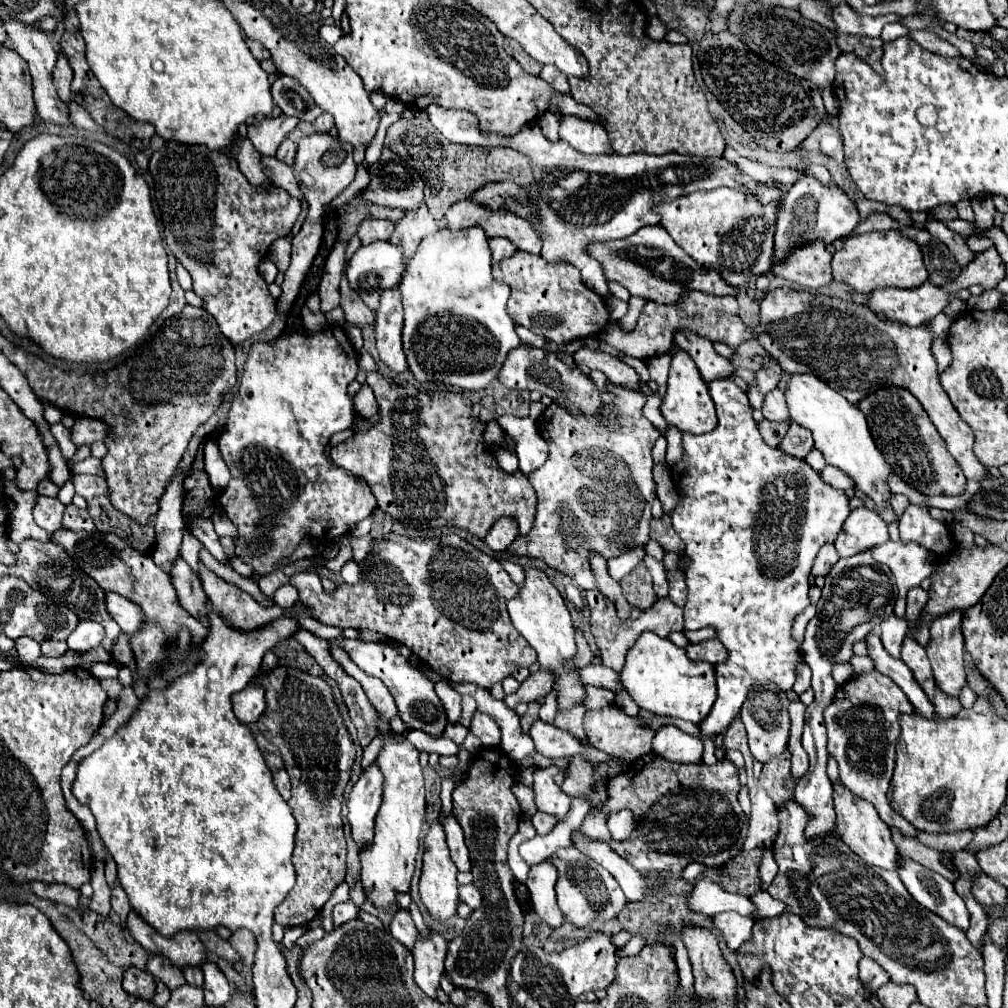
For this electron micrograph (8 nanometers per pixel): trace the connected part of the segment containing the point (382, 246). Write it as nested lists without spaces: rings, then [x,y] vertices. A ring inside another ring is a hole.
[[[373,241],[369,245],[361,245],[353,253],[353,257],[349,261],[349,267],[347,267],[347,277],[349,277],[351,287],[355,291],[359,291],[361,299],[369,305],[369,309],[375,311],[377,305],[379,305],[381,291],[385,291],[389,287],[397,287],[399,279],[403,275],[403,269],[405,269],[405,263],[403,263],[401,245],[393,245],[389,241]]]

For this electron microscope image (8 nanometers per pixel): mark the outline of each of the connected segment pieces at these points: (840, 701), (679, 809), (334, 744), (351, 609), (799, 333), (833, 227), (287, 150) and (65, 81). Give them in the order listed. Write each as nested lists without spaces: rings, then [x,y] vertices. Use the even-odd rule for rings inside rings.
[[[873,669],[869,673],[851,677],[843,685],[839,685],[837,695],[833,697],[833,703],[829,703],[829,707],[825,707],[825,727],[827,727],[827,737],[829,737],[827,751],[839,763],[841,783],[849,791],[853,791],[853,795],[869,801],[879,811],[881,819],[889,827],[897,827],[907,837],[917,837],[917,829],[905,817],[897,815],[897,811],[893,811],[893,807],[889,805],[889,799],[887,799],[887,789],[889,789],[889,781],[891,781],[893,767],[895,767],[895,743],[899,737],[899,715],[903,715],[903,713],[913,713],[913,705],[909,703],[907,695],[901,691],[901,687],[897,687],[897,683],[893,683],[887,675],[881,675],[877,669]]]
[[[651,751],[649,755],[643,755],[639,761],[633,761],[625,773],[611,779],[611,783],[607,785],[607,799],[583,819],[579,831],[589,839],[609,843],[609,847],[617,855],[627,859],[641,875],[647,877],[649,885],[655,885],[657,881],[663,881],[667,877],[667,871],[681,873],[683,867],[687,867],[693,861],[701,861],[705,865],[723,865],[729,859],[733,859],[733,855],[741,853],[743,841],[747,837],[747,815],[743,813],[737,801],[739,789],[741,785],[737,779],[737,767],[727,759],[717,761],[715,765],[707,765],[703,761],[695,765],[673,763]],[[621,809],[633,811],[633,835],[629,835],[629,839],[625,841],[615,841],[609,835],[607,819],[611,813],[617,813]]]
[[[279,665],[269,675],[263,675],[261,685],[265,687],[267,709],[259,717],[257,725],[267,727],[271,743],[279,747],[285,759],[285,771],[291,777],[289,807],[293,809],[293,815],[299,825],[297,835],[295,835],[297,845],[293,853],[293,863],[297,869],[297,883],[289,891],[289,895],[283,899],[283,903],[277,907],[275,921],[283,927],[303,927],[321,913],[321,907],[327,903],[335,887],[345,881],[345,835],[343,835],[343,821],[341,821],[341,799],[343,799],[343,789],[349,783],[351,769],[355,763],[355,745],[337,711],[331,687],[321,677],[313,677],[299,669]]]
[[[387,533],[381,539],[371,541],[371,553],[359,563],[361,581],[357,585],[335,587],[333,593],[325,593],[317,573],[299,571],[291,577],[291,583],[299,589],[301,603],[311,609],[313,617],[325,625],[339,625],[341,629],[373,629],[387,635],[393,641],[407,645],[425,665],[443,675],[451,683],[475,683],[491,689],[493,683],[511,675],[513,665],[531,667],[537,661],[537,653],[521,639],[513,627],[507,601],[517,593],[517,585],[503,571],[493,555],[477,549],[455,533],[433,533],[429,537],[405,537]]]
[[[779,287],[769,291],[763,301],[761,301],[761,319],[759,325],[753,329],[757,341],[765,347],[765,351],[775,357],[785,373],[813,373],[815,377],[821,377],[827,385],[831,385],[837,393],[841,393],[847,401],[853,405],[861,401],[867,395],[867,385],[869,389],[893,383],[897,387],[909,389],[917,399],[921,399],[925,411],[929,413],[933,425],[941,433],[941,437],[947,443],[947,451],[957,459],[961,465],[965,477],[981,481],[987,477],[985,465],[975,457],[973,453],[973,431],[957,409],[953,407],[949,395],[943,391],[939,383],[939,371],[937,371],[937,361],[931,353],[931,343],[933,343],[933,333],[929,331],[929,321],[925,321],[921,327],[905,327],[905,323],[897,323],[893,319],[879,319],[869,307],[857,305],[853,301],[841,301],[825,295],[811,295],[807,291],[791,289],[791,287]]]
[[[803,177],[791,189],[787,189],[783,197],[775,231],[775,255],[785,257],[793,247],[813,239],[833,243],[849,235],[857,227],[857,223],[859,223],[857,205],[855,201],[849,199],[845,189],[841,189],[835,181],[831,181],[831,185],[823,185],[815,177]]]
[[[285,139],[285,141],[279,145],[275,157],[277,157],[279,161],[287,163],[287,165],[293,165],[293,163],[295,163],[295,153],[297,153],[297,145],[295,145],[291,139]]]
[[[59,53],[59,59],[57,59],[55,71],[53,71],[53,83],[55,83],[55,87],[57,87],[57,95],[59,95],[61,101],[65,101],[65,103],[71,99],[71,91],[69,91],[71,79],[73,79],[73,69],[69,67],[69,61],[65,59],[65,55]]]

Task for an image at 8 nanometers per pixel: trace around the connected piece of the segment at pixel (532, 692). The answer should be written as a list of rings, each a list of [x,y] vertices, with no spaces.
[[[535,671],[535,673],[531,673],[529,679],[519,687],[517,693],[505,697],[505,703],[507,703],[511,709],[515,709],[517,703],[521,703],[521,701],[531,703],[531,701],[535,701],[537,697],[545,697],[551,689],[553,689],[553,675],[549,675],[549,671]]]

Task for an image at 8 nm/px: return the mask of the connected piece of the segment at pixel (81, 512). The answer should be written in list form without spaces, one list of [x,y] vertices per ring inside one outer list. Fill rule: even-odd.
[[[69,503],[67,509],[65,509],[63,525],[67,529],[71,529],[71,531],[93,531],[95,529],[93,517],[89,515],[89,511],[87,509],[79,509],[73,503]]]

